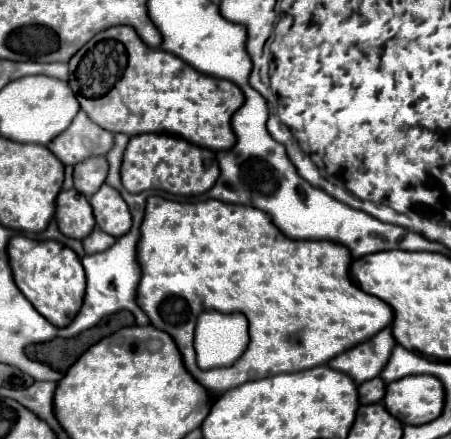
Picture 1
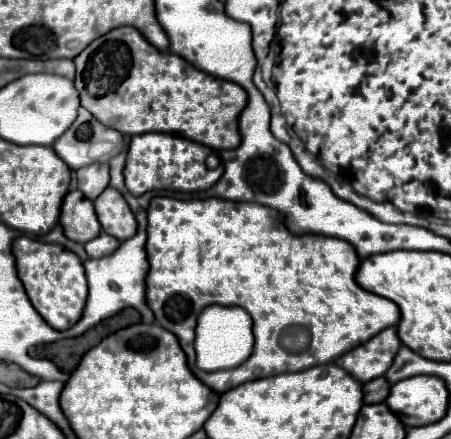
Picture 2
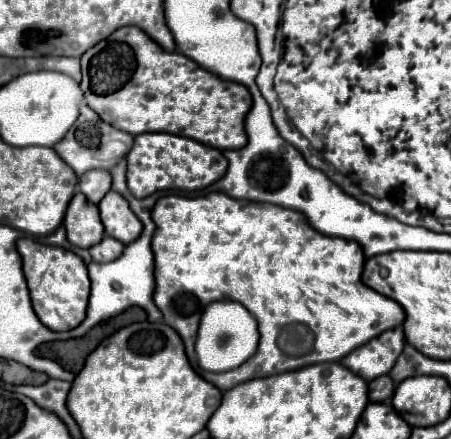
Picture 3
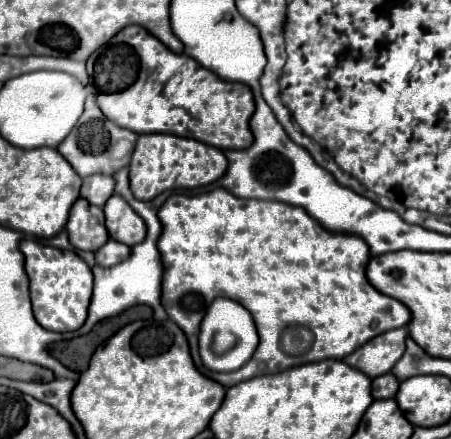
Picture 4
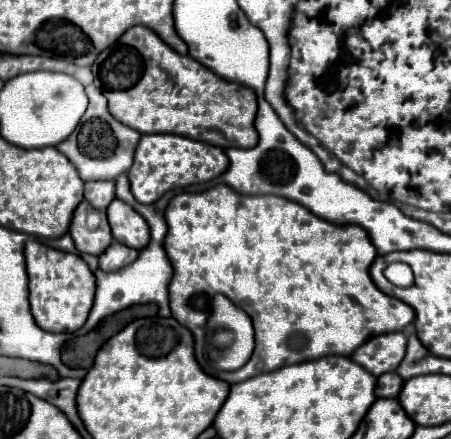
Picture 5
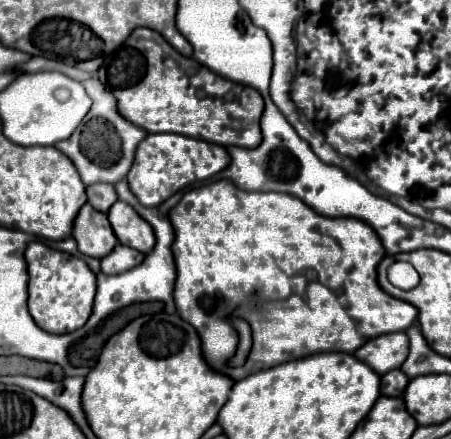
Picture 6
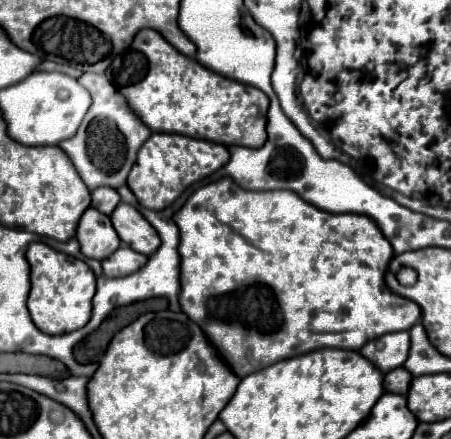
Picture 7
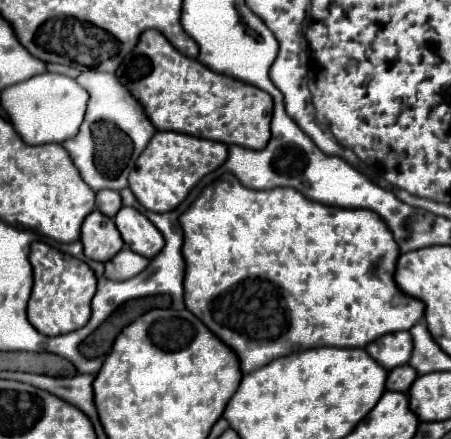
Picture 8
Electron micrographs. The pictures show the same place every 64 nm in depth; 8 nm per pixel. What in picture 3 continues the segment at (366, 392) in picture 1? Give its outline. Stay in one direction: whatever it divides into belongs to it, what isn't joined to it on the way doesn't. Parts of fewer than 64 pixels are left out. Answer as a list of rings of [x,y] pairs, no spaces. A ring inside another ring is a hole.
[[[378,376],[368,382],[368,400],[370,402],[388,402],[394,392],[394,382],[390,376]]]

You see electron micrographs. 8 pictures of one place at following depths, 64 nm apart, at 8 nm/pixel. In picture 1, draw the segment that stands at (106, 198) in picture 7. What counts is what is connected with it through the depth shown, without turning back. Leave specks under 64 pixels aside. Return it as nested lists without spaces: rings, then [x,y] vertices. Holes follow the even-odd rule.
[[[88,156],[80,164],[74,164],[74,188],[90,198],[106,180],[108,162],[106,156]]]

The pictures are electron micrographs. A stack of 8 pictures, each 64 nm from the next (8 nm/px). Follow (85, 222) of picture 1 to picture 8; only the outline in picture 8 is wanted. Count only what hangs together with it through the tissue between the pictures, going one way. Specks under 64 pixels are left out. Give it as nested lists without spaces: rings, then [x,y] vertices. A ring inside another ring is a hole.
[[[92,210],[88,218],[84,218],[80,230],[80,242],[84,246],[86,258],[98,262],[108,262],[124,246],[114,220],[98,210]]]

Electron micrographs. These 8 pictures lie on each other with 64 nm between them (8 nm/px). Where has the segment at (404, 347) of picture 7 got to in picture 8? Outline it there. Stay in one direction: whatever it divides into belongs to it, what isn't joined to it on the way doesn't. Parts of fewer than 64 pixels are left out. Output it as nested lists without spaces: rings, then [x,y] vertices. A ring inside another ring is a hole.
[[[392,332],[376,338],[366,346],[366,352],[386,370],[392,370],[400,364],[406,364],[412,354],[412,336],[410,332]]]

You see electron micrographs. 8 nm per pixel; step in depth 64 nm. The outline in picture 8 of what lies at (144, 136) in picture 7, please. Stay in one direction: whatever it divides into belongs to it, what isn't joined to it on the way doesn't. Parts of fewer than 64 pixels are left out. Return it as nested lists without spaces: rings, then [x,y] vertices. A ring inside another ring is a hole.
[[[88,70],[88,72],[82,72],[76,78],[76,82],[84,90],[88,90],[90,102],[88,102],[80,132],[74,138],[62,142],[62,146],[68,150],[82,180],[94,192],[102,188],[122,190],[128,186],[128,174],[136,166],[140,152],[146,148],[156,128],[150,124],[140,104],[128,94],[128,90],[116,80],[114,74]]]

